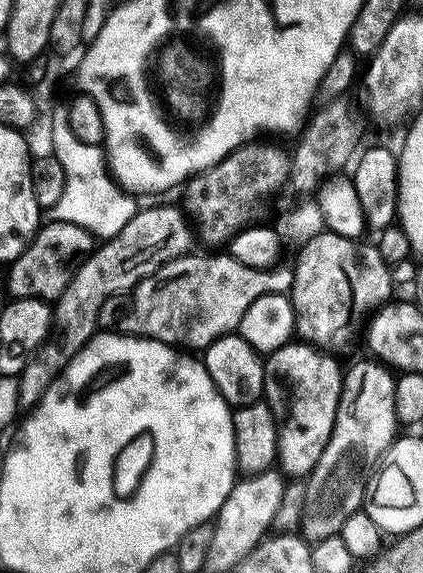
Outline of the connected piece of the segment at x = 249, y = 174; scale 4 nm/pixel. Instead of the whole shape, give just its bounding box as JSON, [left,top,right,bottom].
[183,144,294,246]

